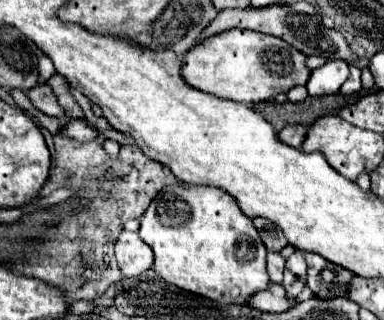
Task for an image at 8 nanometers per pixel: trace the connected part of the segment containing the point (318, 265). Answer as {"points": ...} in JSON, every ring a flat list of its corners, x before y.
{"points":[[304,253,304,257,308,263,308,287,316,297,346,297,348,283,354,277,350,271,326,261,316,253]]}

